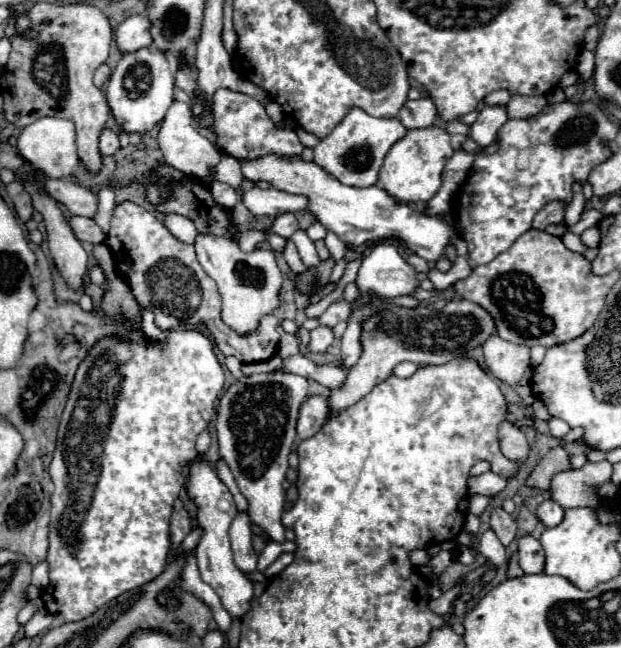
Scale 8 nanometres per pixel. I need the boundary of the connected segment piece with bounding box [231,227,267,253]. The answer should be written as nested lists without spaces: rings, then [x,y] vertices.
[[[232,227],[231,233],[233,233],[233,237],[237,238],[241,250],[246,253],[253,251],[258,243],[267,241],[267,233],[265,231],[239,231],[237,227]]]

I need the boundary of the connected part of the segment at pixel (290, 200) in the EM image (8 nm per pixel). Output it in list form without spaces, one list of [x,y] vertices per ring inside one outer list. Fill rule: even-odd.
[[[253,187],[243,191],[245,207],[255,215],[271,215],[277,217],[281,213],[309,213],[309,199],[303,195],[293,195],[287,191],[279,191],[275,187],[259,189]]]

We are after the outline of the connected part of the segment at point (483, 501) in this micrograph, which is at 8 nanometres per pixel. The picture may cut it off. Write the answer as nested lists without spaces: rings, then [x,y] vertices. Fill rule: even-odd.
[[[483,495],[470,496],[468,503],[468,511],[476,516],[480,516],[486,508],[493,503],[489,497],[483,497]]]

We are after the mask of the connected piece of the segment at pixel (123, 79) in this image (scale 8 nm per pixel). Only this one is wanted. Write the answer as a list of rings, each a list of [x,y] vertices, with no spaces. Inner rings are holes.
[[[139,49],[139,53],[123,55],[123,59],[119,61],[117,69],[113,71],[113,75],[107,83],[105,97],[107,97],[107,103],[111,107],[113,117],[117,119],[117,123],[123,131],[145,133],[163,121],[167,109],[173,103],[173,89],[175,89],[175,73],[173,73],[173,65],[171,65],[167,53]],[[139,83],[143,89],[139,87]],[[131,89],[139,89],[141,97],[131,99],[129,97]]]

